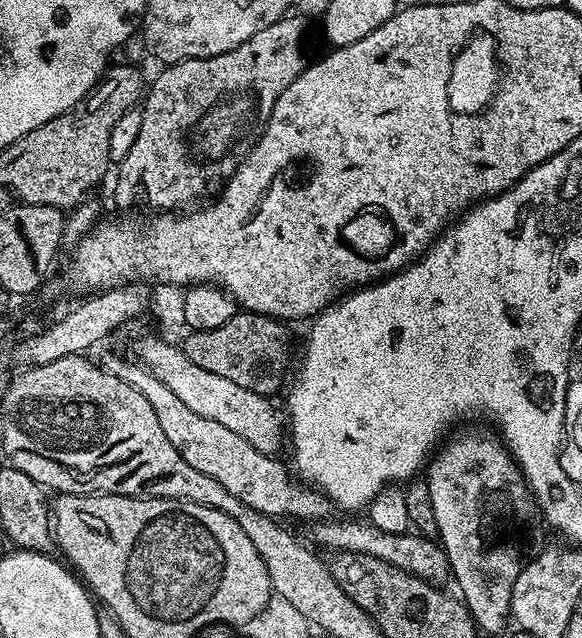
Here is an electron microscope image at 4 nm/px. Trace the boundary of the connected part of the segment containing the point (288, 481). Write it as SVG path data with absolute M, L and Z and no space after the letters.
M107 354L101 359L101 365L104 372L117 376L117 380L125 380L125 384L133 384L133 388L137 388L137 392L141 392L141 396L149 400L157 421L161 423L161 428L169 439L169 444L173 444L173 448L181 452L181 460L185 460L185 464L193 464L197 472L213 476L213 480L220 481L242 503L262 514L274 518L293 516L307 520L306 522L316 522L330 517L331 501L326 494L296 480L288 467L279 462L280 459L257 452L247 440L243 440L229 428L217 424L217 420L205 420L205 416L197 416L197 412L185 408L181 399L171 389L165 388L165 384L157 380L157 376L150 374L138 361L130 361L126 362L115 354Z

